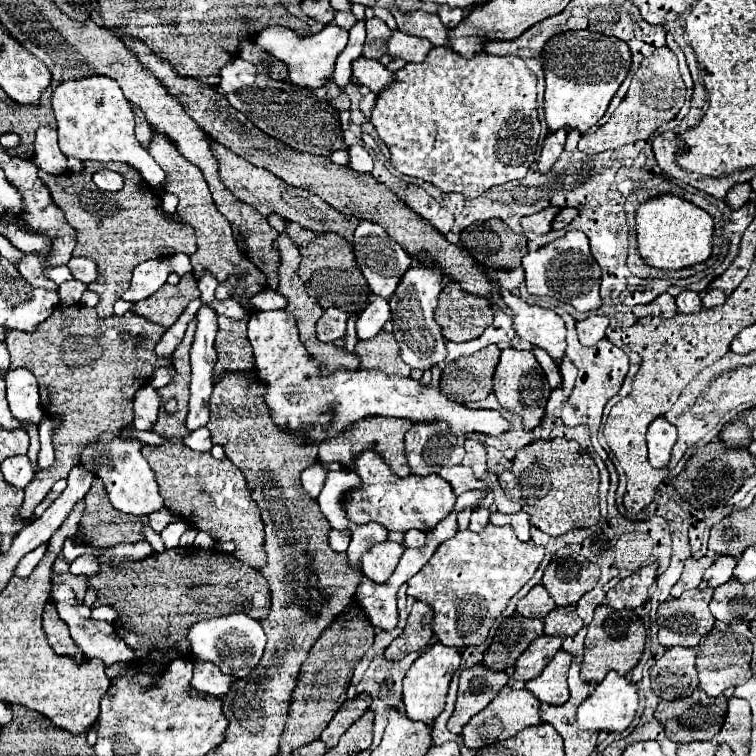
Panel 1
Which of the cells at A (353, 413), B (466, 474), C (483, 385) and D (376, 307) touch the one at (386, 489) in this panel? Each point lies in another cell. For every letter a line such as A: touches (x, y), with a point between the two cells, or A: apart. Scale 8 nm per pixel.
A: apart
B: touches (448, 483)
C: apart
D: apart

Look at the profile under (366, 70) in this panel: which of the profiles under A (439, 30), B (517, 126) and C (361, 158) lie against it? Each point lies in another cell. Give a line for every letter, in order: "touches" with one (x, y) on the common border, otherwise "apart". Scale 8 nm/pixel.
A: apart
B: touches (390, 86)
C: apart

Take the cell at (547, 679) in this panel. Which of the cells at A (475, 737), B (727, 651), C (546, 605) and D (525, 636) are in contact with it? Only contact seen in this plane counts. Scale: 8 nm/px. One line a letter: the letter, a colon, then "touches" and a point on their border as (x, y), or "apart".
A: touches (533, 695)
B: apart
C: apart
D: apart

